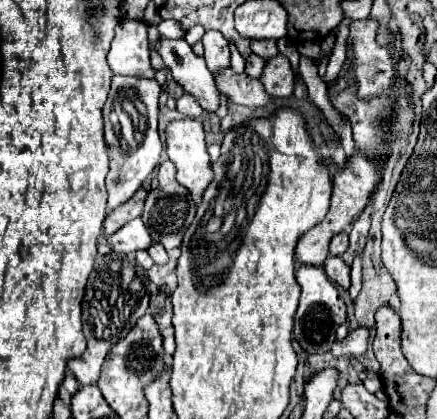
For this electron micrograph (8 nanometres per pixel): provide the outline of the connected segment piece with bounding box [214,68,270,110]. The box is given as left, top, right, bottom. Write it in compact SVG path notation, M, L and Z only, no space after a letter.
M226 68L226 72L218 72L218 76L214 76L214 82L218 92L230 102L250 106L252 110L266 106L270 100L260 80L254 80L246 74L236 74L232 68Z

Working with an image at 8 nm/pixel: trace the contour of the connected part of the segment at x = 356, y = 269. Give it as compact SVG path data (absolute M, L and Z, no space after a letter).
M359 255L354 257L351 265L351 284L349 288L349 294L351 299L356 299L362 288L362 260Z

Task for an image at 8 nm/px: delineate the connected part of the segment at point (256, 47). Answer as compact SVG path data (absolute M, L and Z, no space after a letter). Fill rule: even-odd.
M254 40L254 42L252 42L252 54L260 56L260 58L274 56L276 52L278 52L276 40Z

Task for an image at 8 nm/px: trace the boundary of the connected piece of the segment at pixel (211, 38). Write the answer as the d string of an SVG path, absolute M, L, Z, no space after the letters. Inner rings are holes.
M208 30L202 38L204 44L204 60L210 68L210 72L218 72L226 66L230 66L230 50L228 50L228 40L214 30Z

